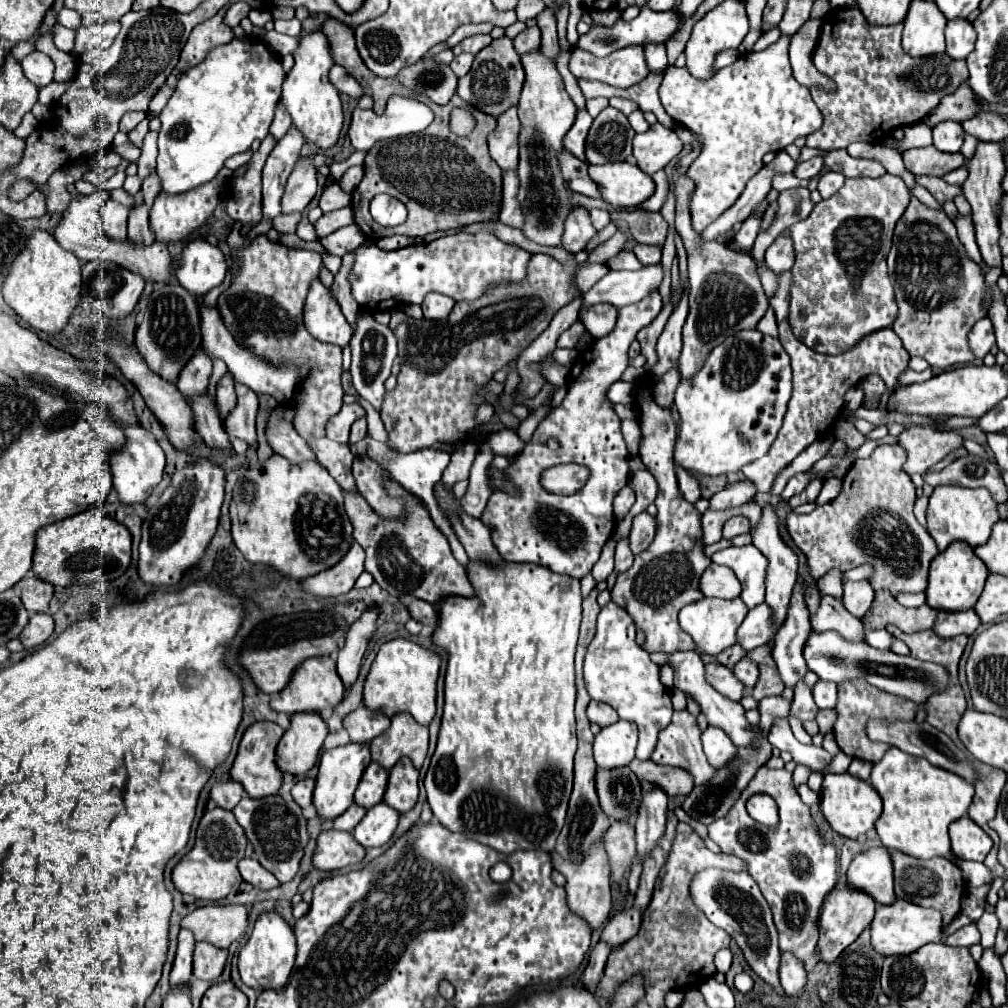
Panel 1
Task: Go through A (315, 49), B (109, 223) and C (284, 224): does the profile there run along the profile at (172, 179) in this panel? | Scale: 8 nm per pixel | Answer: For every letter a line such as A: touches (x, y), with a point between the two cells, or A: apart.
A: touches (281, 87)
B: apart
C: apart

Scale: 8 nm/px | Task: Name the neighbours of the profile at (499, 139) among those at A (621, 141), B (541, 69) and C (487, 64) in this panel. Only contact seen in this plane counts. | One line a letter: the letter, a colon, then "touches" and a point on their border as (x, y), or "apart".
A: apart
B: touches (517, 137)
C: touches (506, 110)

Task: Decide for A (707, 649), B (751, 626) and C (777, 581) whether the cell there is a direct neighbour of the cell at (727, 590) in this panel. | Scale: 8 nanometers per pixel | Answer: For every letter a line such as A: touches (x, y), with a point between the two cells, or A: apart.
A: touches (720, 597)
B: apart
C: apart

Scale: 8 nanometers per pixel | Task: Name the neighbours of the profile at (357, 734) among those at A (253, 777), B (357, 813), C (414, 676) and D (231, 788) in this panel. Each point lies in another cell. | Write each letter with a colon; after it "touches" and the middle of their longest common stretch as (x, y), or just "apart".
A: apart
B: apart
C: touches (377, 709)
D: apart

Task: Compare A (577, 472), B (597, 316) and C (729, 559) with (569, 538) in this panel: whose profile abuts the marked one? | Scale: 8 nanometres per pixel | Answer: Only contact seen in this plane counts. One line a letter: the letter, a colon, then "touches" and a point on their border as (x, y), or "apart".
A: touches (559, 464)
B: touches (611, 330)
C: apart

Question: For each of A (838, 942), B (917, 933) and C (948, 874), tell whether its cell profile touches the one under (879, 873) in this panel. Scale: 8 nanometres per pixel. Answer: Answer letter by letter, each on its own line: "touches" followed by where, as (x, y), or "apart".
A: touches (864, 892)
B: touches (887, 904)
C: touches (893, 873)

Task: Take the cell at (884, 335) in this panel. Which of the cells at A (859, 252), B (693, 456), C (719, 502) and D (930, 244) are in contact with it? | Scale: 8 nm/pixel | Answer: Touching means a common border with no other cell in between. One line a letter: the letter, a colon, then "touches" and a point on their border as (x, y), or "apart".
A: touches (804, 342)
B: touches (787, 403)
C: touches (752, 482)
D: touches (901, 341)

